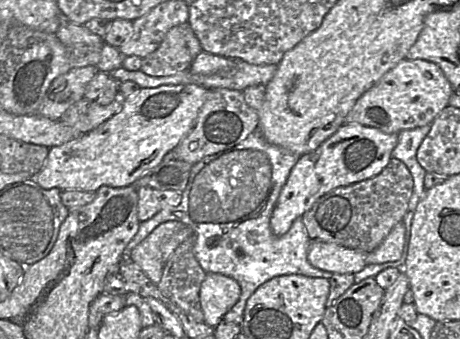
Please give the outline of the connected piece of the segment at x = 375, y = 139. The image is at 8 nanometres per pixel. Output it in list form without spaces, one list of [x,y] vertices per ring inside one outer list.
[[[343,124],[315,151],[304,154],[292,168],[273,210],[270,227],[274,235],[285,234],[295,221],[327,192],[378,175],[392,159],[398,134],[386,134],[360,124]]]

